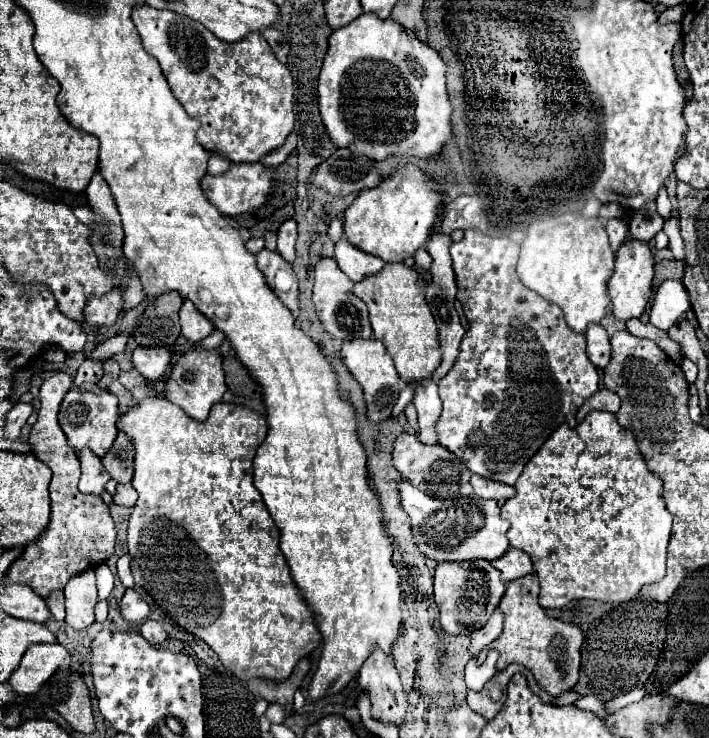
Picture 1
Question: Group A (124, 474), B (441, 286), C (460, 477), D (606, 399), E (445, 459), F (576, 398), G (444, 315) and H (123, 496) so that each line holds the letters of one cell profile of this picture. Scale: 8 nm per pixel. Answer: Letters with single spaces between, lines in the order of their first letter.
A
B G
C E
D
F
H

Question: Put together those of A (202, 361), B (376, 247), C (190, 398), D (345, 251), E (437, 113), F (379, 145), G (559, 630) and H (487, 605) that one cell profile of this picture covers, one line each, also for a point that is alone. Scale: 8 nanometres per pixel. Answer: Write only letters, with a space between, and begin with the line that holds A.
A C
B
D
E F
G
H

